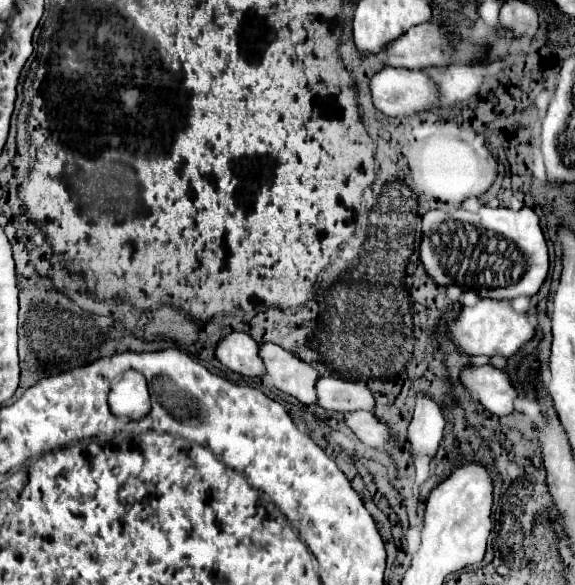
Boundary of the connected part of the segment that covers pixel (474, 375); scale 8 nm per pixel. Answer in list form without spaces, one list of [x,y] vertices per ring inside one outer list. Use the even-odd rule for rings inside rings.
[[[495,366],[469,368],[461,374],[463,386],[495,416],[507,416],[513,412],[517,390],[505,370]]]

